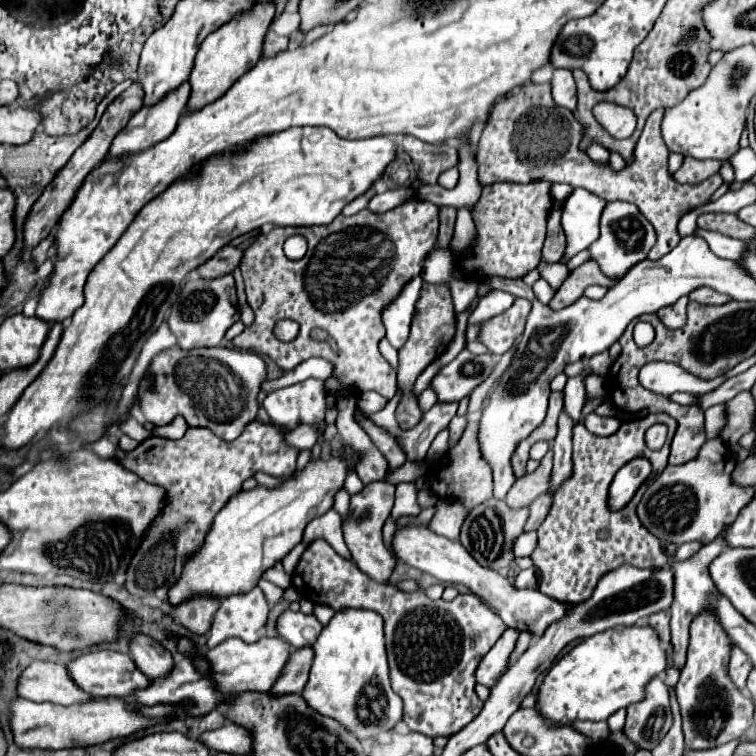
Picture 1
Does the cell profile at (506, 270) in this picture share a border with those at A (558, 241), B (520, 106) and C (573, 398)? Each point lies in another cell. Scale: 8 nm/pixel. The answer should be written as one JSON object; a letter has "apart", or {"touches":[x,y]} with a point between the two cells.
{"A":{"touches":[545,232]},"B":{"touches":[518,183]},"C":"apart"}

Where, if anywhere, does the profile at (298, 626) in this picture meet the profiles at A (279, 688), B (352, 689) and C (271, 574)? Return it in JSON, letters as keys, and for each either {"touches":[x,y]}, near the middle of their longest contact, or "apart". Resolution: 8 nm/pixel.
{"A":{"touches":[302,646]},"B":{"touches":[318,636]},"C":"apart"}

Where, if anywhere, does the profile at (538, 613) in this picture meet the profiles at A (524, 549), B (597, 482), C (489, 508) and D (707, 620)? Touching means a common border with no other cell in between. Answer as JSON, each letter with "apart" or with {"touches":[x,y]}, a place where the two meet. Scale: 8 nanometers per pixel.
{"A":"apart","B":{"touches":[555,598]},"C":{"touches":[476,559]},"D":"apart"}

